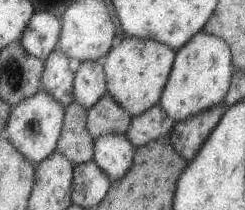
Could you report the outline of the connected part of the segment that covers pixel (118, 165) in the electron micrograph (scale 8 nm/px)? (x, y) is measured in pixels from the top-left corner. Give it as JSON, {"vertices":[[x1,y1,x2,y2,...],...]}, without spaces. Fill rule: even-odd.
{"vertices":[[103,133,94,140,92,158,109,178,119,180,131,168,136,146,126,133]]}

